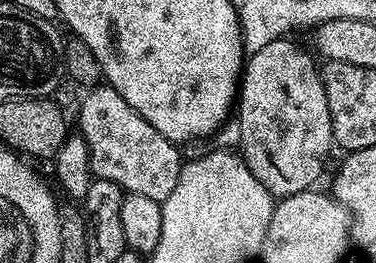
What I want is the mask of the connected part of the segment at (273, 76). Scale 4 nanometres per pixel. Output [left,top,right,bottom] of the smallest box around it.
[237,37,333,197]

